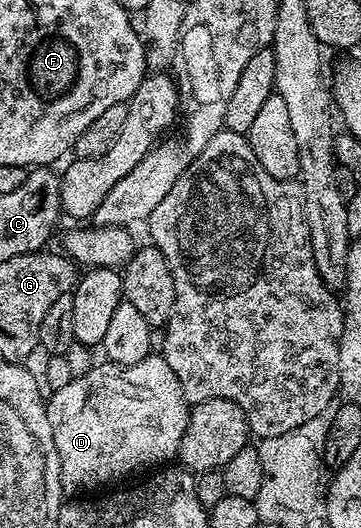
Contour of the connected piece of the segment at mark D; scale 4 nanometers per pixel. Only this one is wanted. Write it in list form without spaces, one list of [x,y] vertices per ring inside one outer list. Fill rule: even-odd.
[[[150,356],[130,366],[118,366],[116,362],[108,360],[102,363],[102,366],[101,363],[94,365],[88,375],[73,378],[63,384],[63,388],[53,390],[47,398],[51,436],[55,440],[55,452],[59,456],[61,494],[65,496],[93,492],[108,487],[113,484],[108,482],[113,482],[124,474],[133,474],[144,466],[157,468],[168,463],[165,462],[168,458],[176,459],[183,432],[187,430],[191,404],[183,396],[179,376],[171,372],[171,364],[167,364],[165,357]]]

